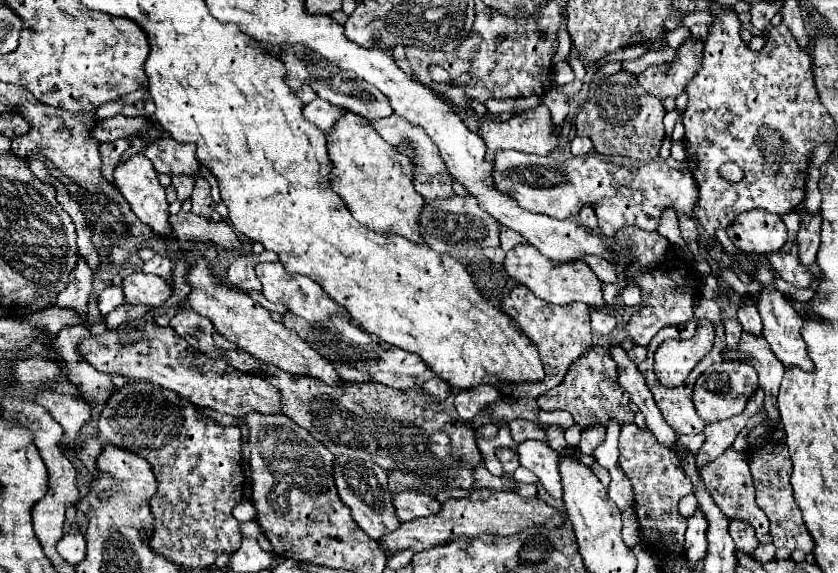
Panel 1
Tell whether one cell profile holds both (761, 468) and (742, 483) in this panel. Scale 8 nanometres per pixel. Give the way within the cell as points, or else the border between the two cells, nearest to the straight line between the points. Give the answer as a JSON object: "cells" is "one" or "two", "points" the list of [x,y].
{"cells":"two","points":[[747,452],[748,464],[755,488],[755,501],[770,521],[769,533],[773,543]]}

